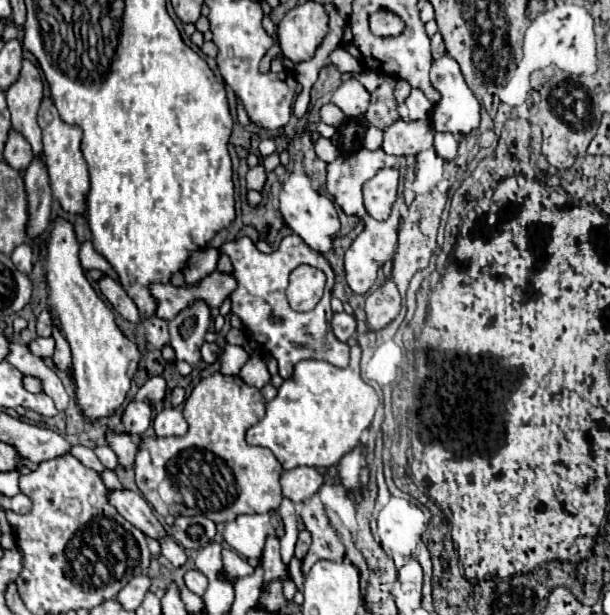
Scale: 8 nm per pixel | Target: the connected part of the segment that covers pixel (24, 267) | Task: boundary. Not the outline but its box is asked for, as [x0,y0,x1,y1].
[12,244,34,274]

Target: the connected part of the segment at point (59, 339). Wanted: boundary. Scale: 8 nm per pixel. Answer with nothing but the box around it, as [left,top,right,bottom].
[54,328,72,372]

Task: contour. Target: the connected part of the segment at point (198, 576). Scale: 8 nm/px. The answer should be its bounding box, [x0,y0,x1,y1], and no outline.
[184,570,208,596]

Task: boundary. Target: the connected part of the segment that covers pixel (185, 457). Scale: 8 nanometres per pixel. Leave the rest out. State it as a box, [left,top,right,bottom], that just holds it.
[136,372,282,522]

